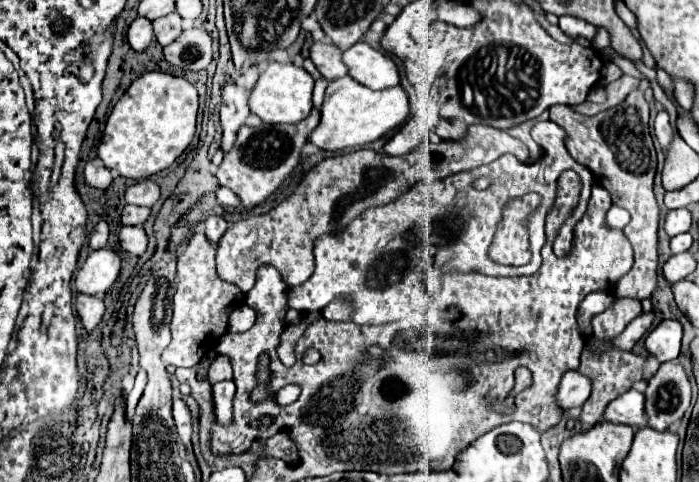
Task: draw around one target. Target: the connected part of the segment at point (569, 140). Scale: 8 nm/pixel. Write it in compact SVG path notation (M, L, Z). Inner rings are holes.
M634 90L624 104L604 110L592 118L574 112L570 106L552 106L550 120L564 128L568 154L582 166L586 166L596 182L612 196L612 204L630 212L632 220L624 228L626 238L634 248L634 266L616 284L616 296L628 296L644 300L656 288L658 270L658 204L652 192L656 174L656 152L648 130L650 108L640 90Z

